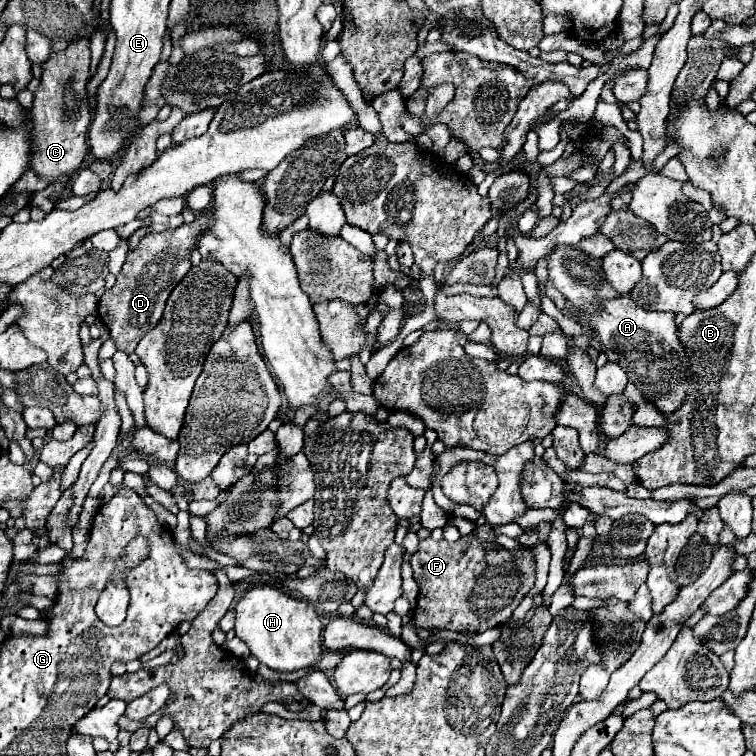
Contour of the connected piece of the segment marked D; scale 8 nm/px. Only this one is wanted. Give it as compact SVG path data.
M200 211L196 213L194 223L184 223L178 229L166 229L162 233L148 233L142 237L138 249L128 253L126 263L116 275L116 285L104 291L98 303L98 315L114 337L118 351L128 355L134 353L142 335L160 321L166 299L192 267L190 251L198 245L200 235L208 229L210 217L210 211Z

